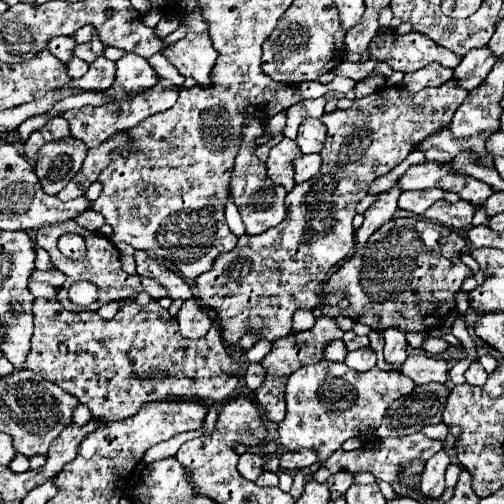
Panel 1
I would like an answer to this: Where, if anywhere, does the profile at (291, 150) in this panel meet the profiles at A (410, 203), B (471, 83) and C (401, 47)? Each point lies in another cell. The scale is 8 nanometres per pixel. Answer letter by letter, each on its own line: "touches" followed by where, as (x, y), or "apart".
A: apart
B: apart
C: apart

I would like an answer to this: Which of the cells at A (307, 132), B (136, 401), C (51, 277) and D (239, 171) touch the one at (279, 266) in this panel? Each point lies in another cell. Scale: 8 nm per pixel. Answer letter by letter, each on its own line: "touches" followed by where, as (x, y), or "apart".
A: touches (325, 133)
B: touches (221, 334)
C: apart
D: touches (276, 224)

